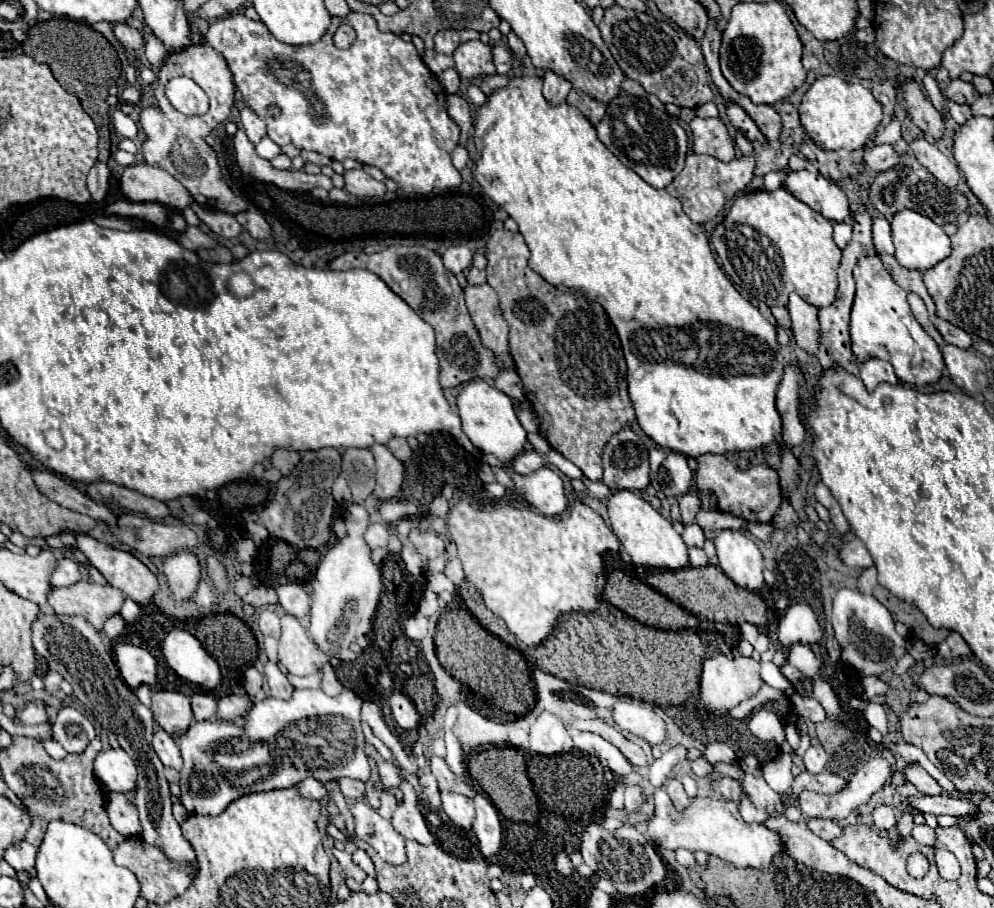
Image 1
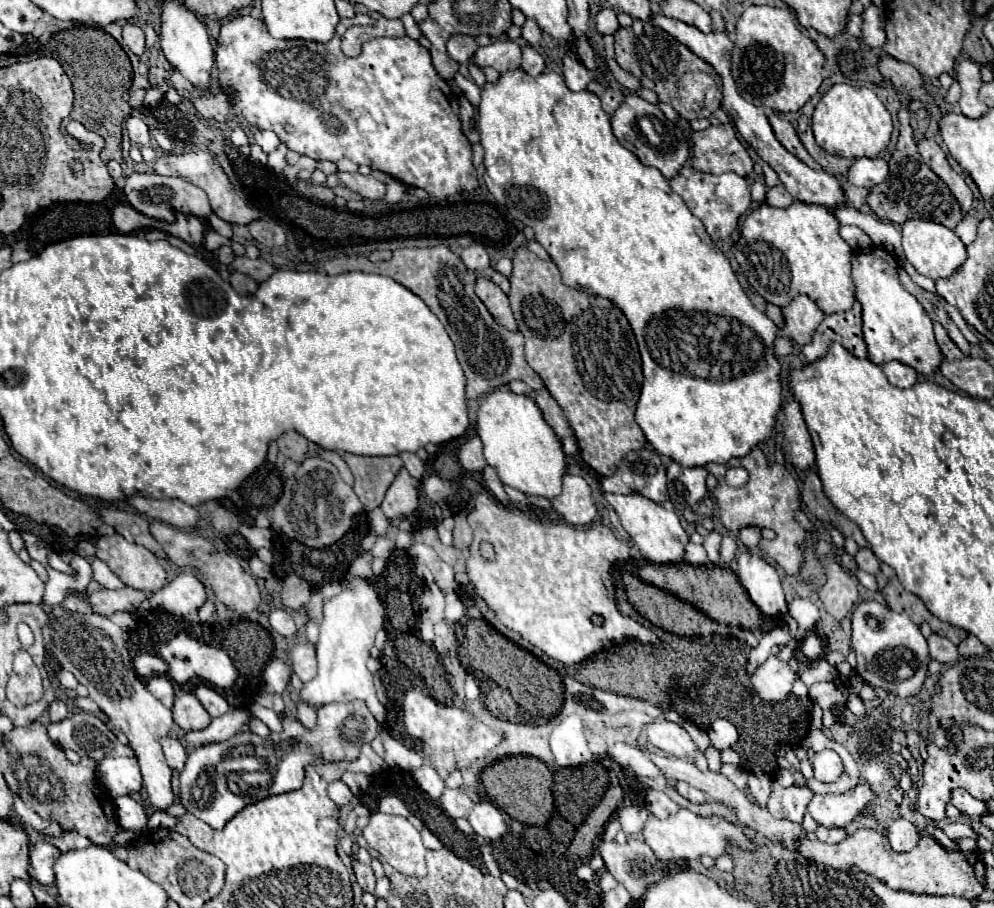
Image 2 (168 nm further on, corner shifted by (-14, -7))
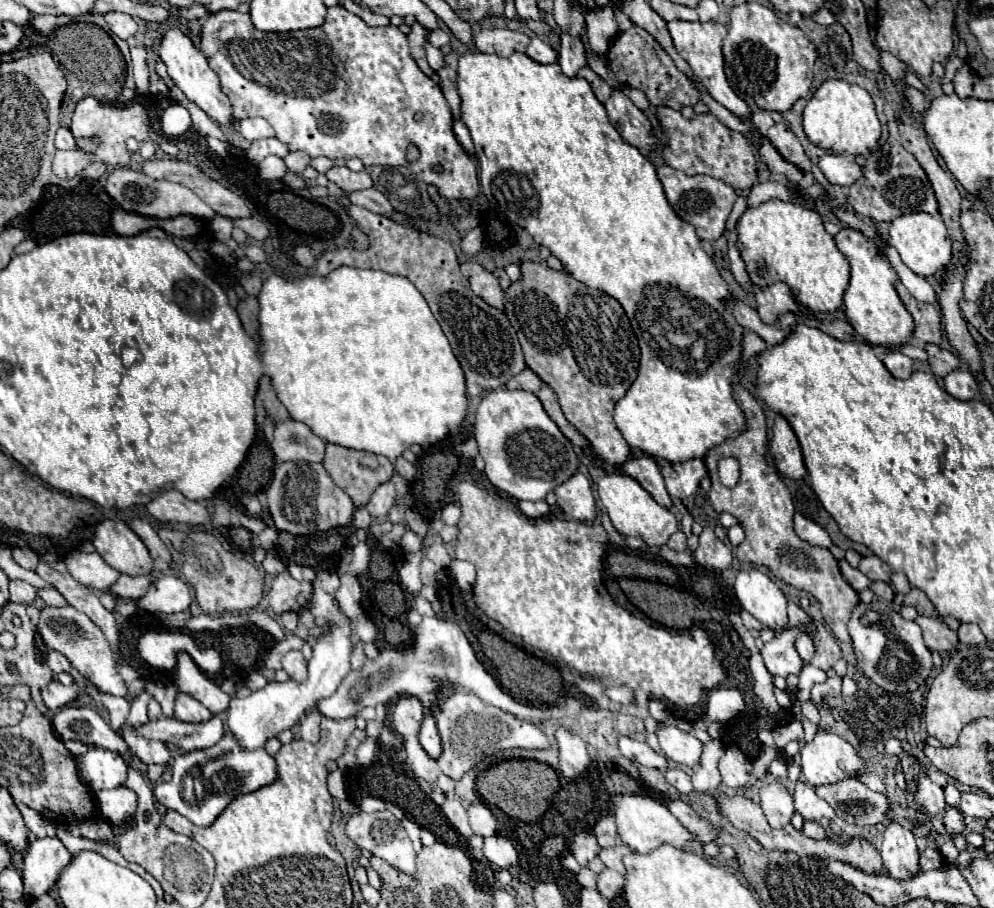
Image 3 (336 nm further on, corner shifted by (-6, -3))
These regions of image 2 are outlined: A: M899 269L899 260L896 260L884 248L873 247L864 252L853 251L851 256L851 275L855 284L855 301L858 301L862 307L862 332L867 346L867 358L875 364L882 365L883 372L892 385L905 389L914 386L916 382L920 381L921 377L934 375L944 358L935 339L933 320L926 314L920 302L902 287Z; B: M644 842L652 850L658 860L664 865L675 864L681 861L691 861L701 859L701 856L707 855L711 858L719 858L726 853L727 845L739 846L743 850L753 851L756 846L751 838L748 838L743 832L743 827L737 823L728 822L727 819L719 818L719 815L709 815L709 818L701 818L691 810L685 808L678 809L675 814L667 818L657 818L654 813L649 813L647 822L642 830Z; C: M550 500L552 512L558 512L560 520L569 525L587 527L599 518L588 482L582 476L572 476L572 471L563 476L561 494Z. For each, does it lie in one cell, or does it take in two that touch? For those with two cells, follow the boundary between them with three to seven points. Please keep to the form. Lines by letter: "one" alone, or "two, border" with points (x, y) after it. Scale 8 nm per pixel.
A: two, border (882, 365), (887, 361), (895, 359), (909, 365), (920, 377)
B: one
C: one

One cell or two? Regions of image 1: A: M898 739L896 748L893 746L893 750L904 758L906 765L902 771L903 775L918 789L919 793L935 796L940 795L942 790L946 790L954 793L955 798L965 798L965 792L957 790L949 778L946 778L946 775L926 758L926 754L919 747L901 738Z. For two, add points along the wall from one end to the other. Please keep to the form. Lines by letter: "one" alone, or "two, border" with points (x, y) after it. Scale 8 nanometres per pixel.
A: two, border (906, 764), (916, 761), (943, 789)

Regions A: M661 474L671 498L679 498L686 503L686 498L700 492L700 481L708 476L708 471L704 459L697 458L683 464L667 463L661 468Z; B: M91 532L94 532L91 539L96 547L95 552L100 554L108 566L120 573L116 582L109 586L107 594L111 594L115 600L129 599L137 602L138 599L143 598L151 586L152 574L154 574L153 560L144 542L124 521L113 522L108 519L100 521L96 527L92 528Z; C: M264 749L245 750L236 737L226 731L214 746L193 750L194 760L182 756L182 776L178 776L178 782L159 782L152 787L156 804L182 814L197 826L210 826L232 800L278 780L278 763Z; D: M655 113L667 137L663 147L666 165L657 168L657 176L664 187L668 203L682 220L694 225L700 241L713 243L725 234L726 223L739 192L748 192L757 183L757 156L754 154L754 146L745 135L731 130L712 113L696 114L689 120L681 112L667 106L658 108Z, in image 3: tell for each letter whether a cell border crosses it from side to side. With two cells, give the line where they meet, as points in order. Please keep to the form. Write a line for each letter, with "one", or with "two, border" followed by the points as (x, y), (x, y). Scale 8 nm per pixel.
A: one
B: two, border (120, 575), (136, 575), (151, 575)
C: one
D: two, border (666, 165), (683, 171), (688, 175), (706, 174), (717, 177), (729, 183), (738, 192)

